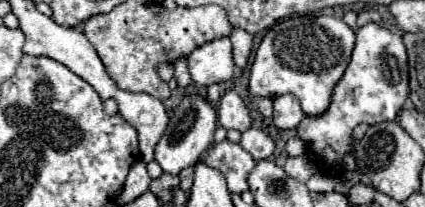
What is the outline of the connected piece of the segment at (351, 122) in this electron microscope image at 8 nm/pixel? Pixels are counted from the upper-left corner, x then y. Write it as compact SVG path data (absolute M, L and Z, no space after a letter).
M367 23L357 29L357 41L353 47L351 63L347 65L347 71L335 85L327 111L323 115L305 117L295 129L297 137L301 137L307 143L311 157L317 161L323 173L339 177L343 173L343 159L347 155L355 155L353 129L359 123L375 125L381 121L393 121L401 111L407 95L409 67L401 35L377 23Z

